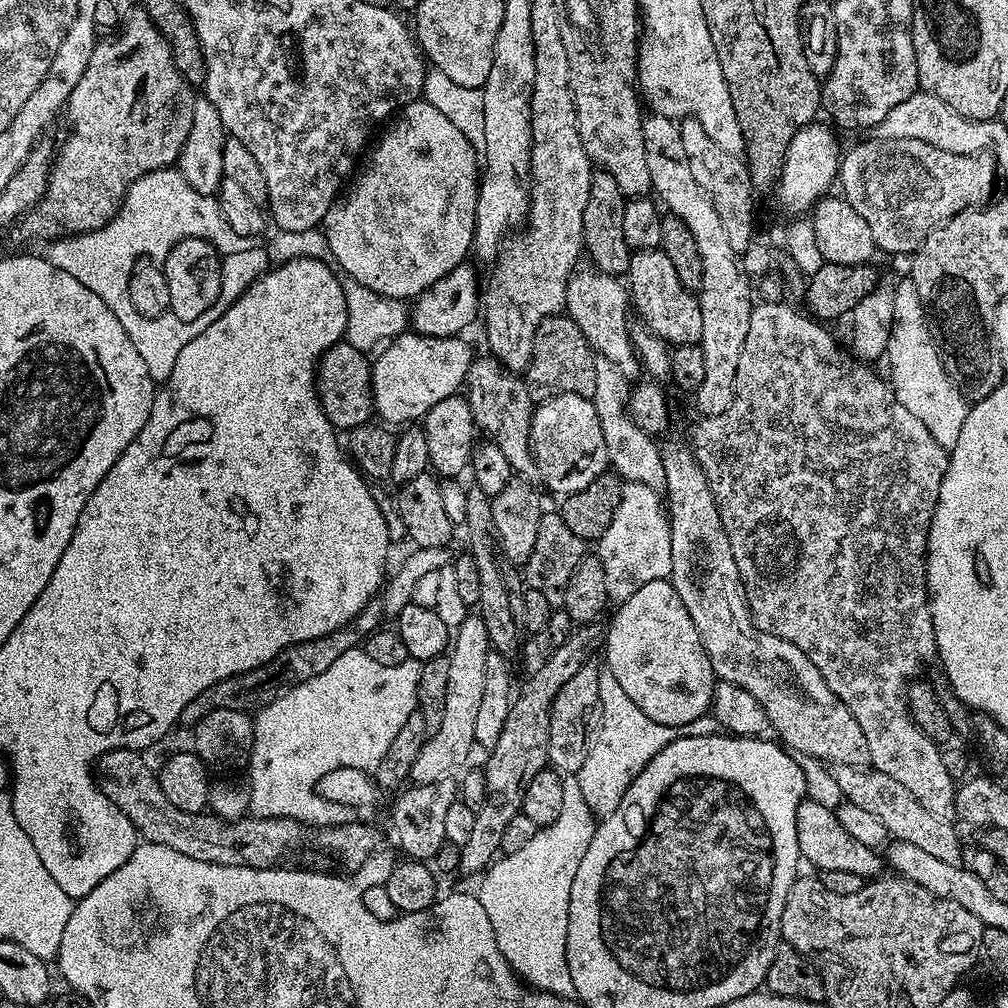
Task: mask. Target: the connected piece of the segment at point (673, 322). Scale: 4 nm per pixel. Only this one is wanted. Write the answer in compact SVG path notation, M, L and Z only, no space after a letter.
M641 248L632 252L626 284L630 289L631 307L640 314L643 327L658 334L669 345L699 344L702 338L702 310L697 293L686 290L670 258L659 248Z

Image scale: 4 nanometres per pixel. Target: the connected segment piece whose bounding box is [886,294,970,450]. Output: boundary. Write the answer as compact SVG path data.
M914 294L897 295L894 302L887 360L888 368L892 371L892 376L890 375L892 392L898 398L898 402L902 402L902 406L906 406L906 410L910 410L914 418L921 420L922 426L930 430L930 435L934 438L934 442L938 442L938 446L950 450L954 442L958 442L958 434L962 430L962 422L966 422L970 401L958 390L950 374L946 374L942 358L932 341L932 330L928 326L924 307Z

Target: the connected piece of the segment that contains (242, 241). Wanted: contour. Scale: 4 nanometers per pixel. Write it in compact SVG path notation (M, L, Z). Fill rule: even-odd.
M173 166L154 170L135 180L128 187L116 217L109 224L92 232L68 234L51 241L47 245L46 259L58 266L58 270L66 270L66 274L78 278L86 290L94 290L94 294L98 294L98 298L102 298L102 302L114 310L118 322L122 322L122 330L126 330L130 342L134 342L138 354L142 354L142 362L146 362L146 370L150 370L152 381L163 382L170 378L179 352L194 338L198 338L206 326L222 318L229 306L269 269L267 249L254 247L256 243L257 237L243 236L231 229L215 195L207 196L194 190L194 186L186 182L179 167ZM190 238L209 240L217 252L226 254L221 259L222 286L215 304L193 320L178 318L170 310L158 318L142 318L142 314L138 314L130 302L128 289L136 261L151 258L163 262L178 242Z

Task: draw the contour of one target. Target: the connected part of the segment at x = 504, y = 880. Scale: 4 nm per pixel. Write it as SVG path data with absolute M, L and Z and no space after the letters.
M575 775L564 776L562 782L562 810L555 822L548 828L537 830L534 838L522 846L522 850L514 850L509 856L501 855L483 873L478 898L482 906L486 906L486 915L490 917L490 926L494 926L494 938L498 942L498 950L506 958L506 962L525 985L541 992L557 994L574 993L574 982L570 978L570 966L566 962L566 934L568 933L568 911L570 910L570 886L574 886L574 874L578 874L578 862L586 854L586 846L590 846L590 838L594 838L598 817L586 806L586 798L582 798L582 786L578 786Z

